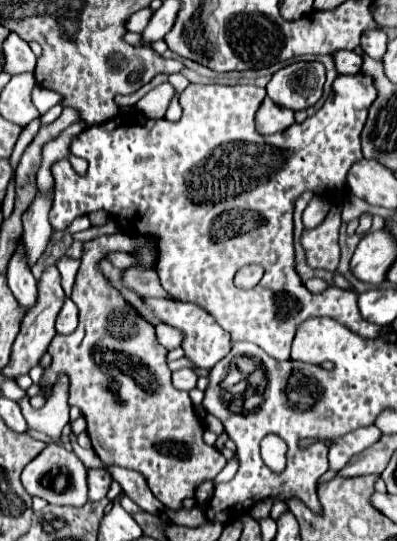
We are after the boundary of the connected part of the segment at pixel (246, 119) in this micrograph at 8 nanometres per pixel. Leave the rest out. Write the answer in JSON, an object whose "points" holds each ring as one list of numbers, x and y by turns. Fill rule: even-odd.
{"points":[[369,74,337,76,331,96,317,114,273,136,261,136,255,130,255,112,265,96,266,89,254,85,189,84,181,94,183,118,179,122,167,122,165,118,153,122,135,110,127,110,99,126,85,128,73,140,71,154,85,158,89,168,81,176,73,170,69,160,53,164,51,172,57,192,49,222,53,230,65,230,77,216,101,208,113,216,125,234,151,234,161,248,157,274,171,298,199,304,213,314,231,340,253,342,281,362,289,360,297,326,311,316,335,318,363,338,375,338,381,332,379,326,371,326,361,318,357,294,341,288,327,288,321,294,311,294,301,284,293,266,293,202,305,190,327,192,331,200,335,194,337,200,343,200,345,176,349,168,363,158,359,134,365,126,367,110,377,98,377,90],[245,264,261,264,265,270,259,286,253,290,239,290,233,284,235,272]]}

